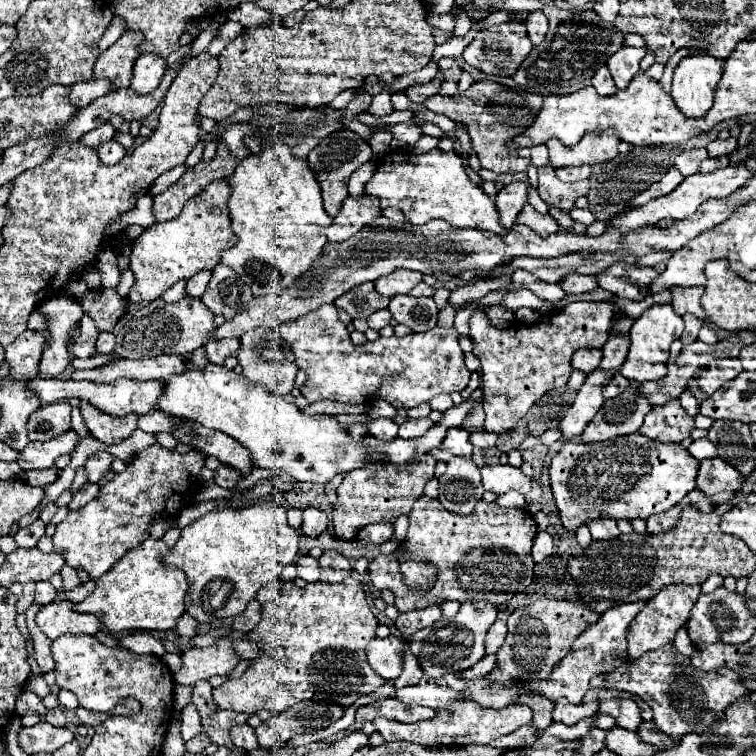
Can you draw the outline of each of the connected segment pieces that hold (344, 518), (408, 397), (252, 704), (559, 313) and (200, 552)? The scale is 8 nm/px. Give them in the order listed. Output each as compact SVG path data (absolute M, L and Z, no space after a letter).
M427 454L419 464L407 464L407 468L391 468L391 464L379 464L379 468L357 468L349 472L337 488L337 500L333 504L333 534L341 540L353 540L353 536L367 524L395 522L399 516L409 514L415 500L423 496L425 484L433 478L437 460Z
M323 304L317 310L299 316L297 320L289 320L279 328L283 340L291 346L291 352L295 354L295 364L305 370L307 380L301 386L301 396L307 398L307 402L319 402L319 400L333 400L341 404L369 404L371 400L387 400L393 408L413 408L417 404L429 402L437 394L451 394L461 392L469 382L469 370L463 362L463 350L459 348L455 328L439 328L435 326L429 332L423 334L407 334L403 338L391 336L391 338L377 338L375 342L365 342L363 346L353 346L349 338L349 330L343 326L337 314L335 304Z
M349 576L339 584L313 582L305 588L297 588L293 582L287 582L281 594L261 608L259 624L247 634L247 640L257 642L261 654L239 678L227 680L219 688L213 688L213 700L217 708L245 714L255 714L261 708L275 710L279 714L301 700L325 700L349 708L359 696L373 694L379 686L385 684L381 676L375 676L375 672L371 672L365 656L367 642L375 638L375 630L375 614L367 604L363 586L355 578Z
M615 298L605 300L605 302L573 302L573 304L567 304L565 308L555 308L555 310L551 310L551 312L545 314L545 318L541 318L537 324L531 324L531 326L507 326L505 330L495 328L495 326L489 322L489 318L487 318L487 314L485 314L483 310L475 312L475 316L471 316L469 338L471 338L471 342L473 342L473 354L481 360L481 374L483 374L483 376L481 376L481 388L483 388L483 410L485 410L483 430L485 430L485 432L495 432L495 434L509 432L509 430L527 414L527 410L529 410L533 404L539 402L539 398L541 398L543 394L547 394L547 392L551 392L551 390L557 390L557 388L565 388L565 386L567 386L567 380L569 380L569 376L571 376L571 364L569 364L569 362L571 362L573 352L579 350L579 348L603 348L603 344L607 342L609 330L611 330L611 320L613 320L613 316L615 316L615 312L613 312L613 302L615 302Z
M261 502L245 508L213 510L181 530L181 538L167 554L167 564L185 572L185 610L197 622L237 616L257 590L281 578L285 566L299 554L299 532L287 524L285 508Z

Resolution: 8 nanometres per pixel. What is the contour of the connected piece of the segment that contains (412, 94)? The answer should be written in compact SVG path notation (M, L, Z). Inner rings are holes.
M437 73L433 80L426 84L416 84L405 90L405 94L414 103L424 103L427 98L437 94L444 81L442 73Z

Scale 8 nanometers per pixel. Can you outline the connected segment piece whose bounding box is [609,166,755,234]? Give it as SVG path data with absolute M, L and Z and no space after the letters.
M727 166L723 170L713 170L713 172L699 172L699 174L693 174L693 176L687 176L679 188L675 188L671 194L667 196L661 196L661 198L655 198L651 202L647 202L645 206L639 206L639 208L633 208L633 210L627 210L625 214L619 214L615 216L611 222L609 222L609 228L619 228L623 234L627 232L635 232L635 230L641 230L645 226L653 226L657 224L661 218L673 218L673 220L683 220L683 218L689 218L693 212L697 212L697 208L705 202L705 200L711 200L711 198L723 198L723 196L729 196L731 192L735 192L737 188L741 188L749 178L753 178L755 172L747 170L745 166Z

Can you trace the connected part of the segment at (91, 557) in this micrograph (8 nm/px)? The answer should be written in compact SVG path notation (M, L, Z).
M159 444L143 448L127 468L107 482L95 500L87 506L73 510L67 518L57 524L53 536L55 552L59 552L71 568L83 568L91 580L103 576L127 550L139 546L149 538L149 524L179 514L181 508L195 504L195 496L201 490L199 470L203 458L199 452L189 450L177 454Z

